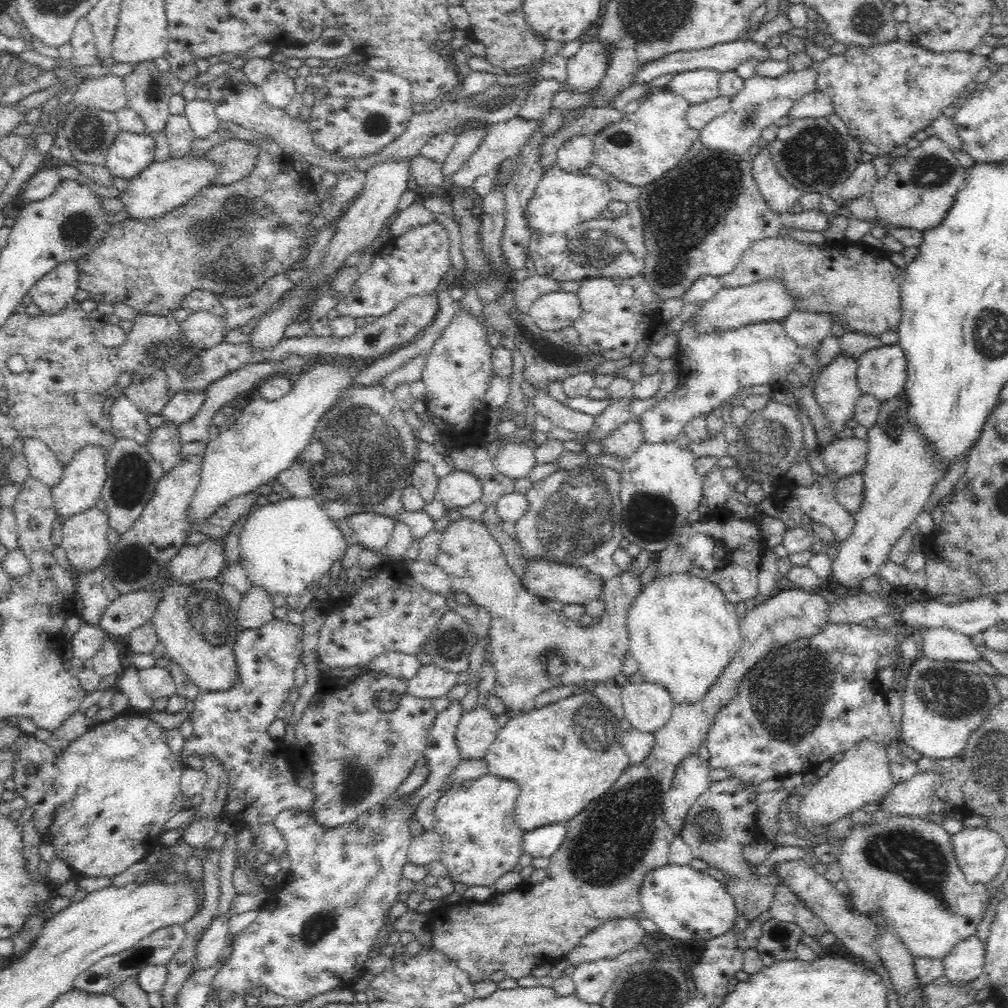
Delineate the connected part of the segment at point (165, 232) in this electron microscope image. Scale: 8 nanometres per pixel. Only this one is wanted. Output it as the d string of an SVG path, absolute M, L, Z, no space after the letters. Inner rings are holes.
M256 139L253 143L259 148L258 158L254 168L245 178L238 179L229 185L205 186L194 194L186 204L163 214L162 216L151 220L140 221L138 219L127 218L117 222L111 230L106 232L105 238L96 244L96 250L80 258L77 263L78 267L78 286L80 290L86 290L89 294L89 300L96 303L105 302L116 306L116 304L126 304L130 306L138 315L160 315L168 316L174 310L182 306L182 302L192 290L207 290L214 294L231 295L232 298L238 298L242 293L250 294L250 291L256 291L261 285L266 283L268 278L274 278L275 274L284 273L290 270L291 266L300 259L301 247L303 240L308 236L307 224L311 218L311 212L316 204L317 193L314 190L313 182L304 173L296 171L291 161L291 155L286 154L274 140Z

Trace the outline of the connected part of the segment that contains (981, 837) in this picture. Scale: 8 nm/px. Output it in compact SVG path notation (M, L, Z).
M988 826L965 828L951 835L950 841L970 885L994 880L1006 858L1006 845L998 833Z

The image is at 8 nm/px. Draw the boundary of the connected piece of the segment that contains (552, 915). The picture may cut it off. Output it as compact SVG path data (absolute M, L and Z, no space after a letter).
M802 589L783 590L769 597L767 601L748 610L739 619L742 640L734 658L724 667L709 691L694 704L680 703L673 708L669 722L653 732L654 744L650 754L637 765L629 765L618 780L588 806L567 820L566 836L558 850L549 857L546 876L533 887L520 886L516 890L495 894L487 901L446 903L438 909L424 912L428 932L432 934L432 947L454 959L458 969L466 972L474 984L485 981L497 971L504 971L506 978L518 981L530 976L536 966L545 963L556 964L581 942L582 938L606 922L617 919L634 919L642 911L639 890L642 879L651 870L668 864L670 843L678 834L665 822L660 806L661 796L672 786L675 770L683 758L698 753L698 746L705 740L708 729L714 723L714 716L735 696L745 674L770 651L800 638L810 638L827 625L828 601L825 593Z

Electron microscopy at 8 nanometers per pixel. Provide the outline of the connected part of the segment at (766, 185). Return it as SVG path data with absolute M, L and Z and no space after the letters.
M769 143L765 149L754 156L751 165L751 174L762 193L766 204L776 213L788 213L788 210L797 203L801 190L790 186L789 182L777 171L771 157Z

